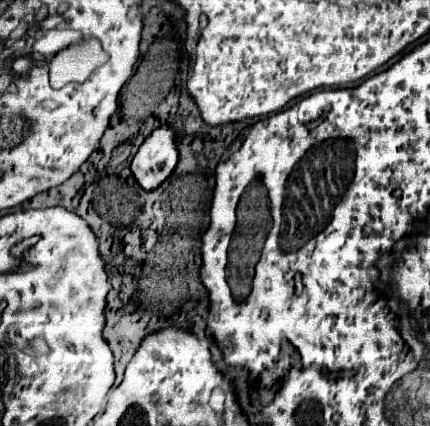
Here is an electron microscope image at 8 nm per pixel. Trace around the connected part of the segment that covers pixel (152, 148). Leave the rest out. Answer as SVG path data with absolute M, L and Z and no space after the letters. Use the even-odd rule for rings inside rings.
M170 125L156 127L140 145L136 157L132 159L132 173L142 189L156 189L178 163L178 133Z

